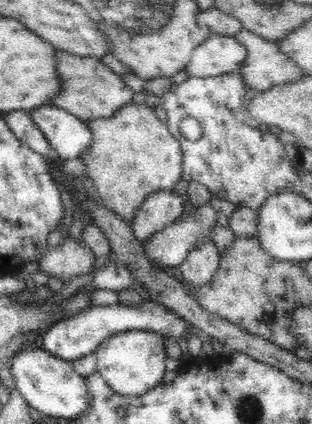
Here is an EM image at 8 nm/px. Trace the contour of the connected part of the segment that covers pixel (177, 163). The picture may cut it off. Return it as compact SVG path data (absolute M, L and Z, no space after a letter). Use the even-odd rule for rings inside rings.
M129 103L113 117L98 118L86 124L92 131L92 140L80 155L85 165L85 177L93 180L95 197L100 197L103 204L124 220L130 220L152 193L173 190L177 182L182 179L183 157L180 142L168 130L167 124L163 124L157 118L153 108L145 104Z

